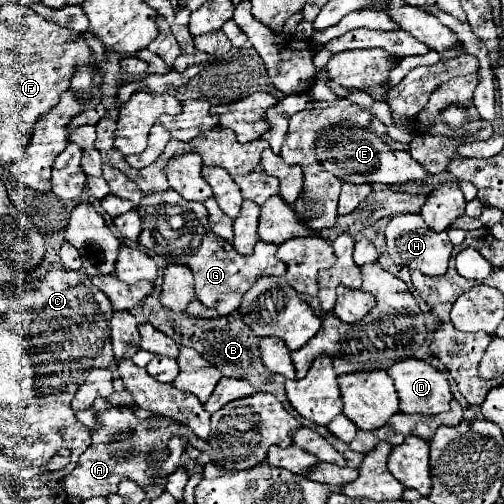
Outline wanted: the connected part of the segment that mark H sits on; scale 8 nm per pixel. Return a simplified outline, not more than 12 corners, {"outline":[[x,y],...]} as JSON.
{"outline":[[420,214],[386,226],[386,246],[398,266],[442,276],[452,242],[432,232]]}

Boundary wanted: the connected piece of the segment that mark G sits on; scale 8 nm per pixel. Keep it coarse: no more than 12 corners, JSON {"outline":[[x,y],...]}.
{"outline":[[174,190],[144,196],[140,246],[194,274],[222,316],[264,276],[278,246],[250,256],[206,228],[206,208]]}

